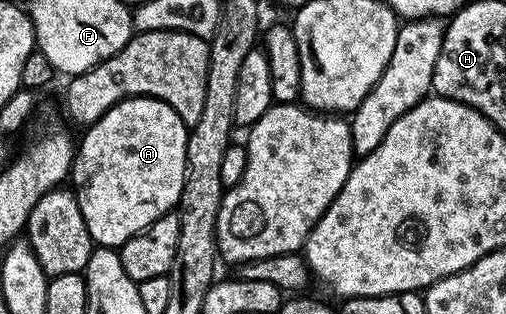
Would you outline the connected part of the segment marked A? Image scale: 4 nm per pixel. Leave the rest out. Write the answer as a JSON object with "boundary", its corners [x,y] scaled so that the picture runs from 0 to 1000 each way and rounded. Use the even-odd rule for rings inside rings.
{"boundary":[[[247,315],[188,392],[160,420],[146,487],[142,605],[154,631],[166,717],[198,787],[237,793],[255,761],[300,720],[318,685],[334,685],[350,662],[352,631],[364,602],[368,548],[368,436],[372,395],[332,334],[314,315]]]}

